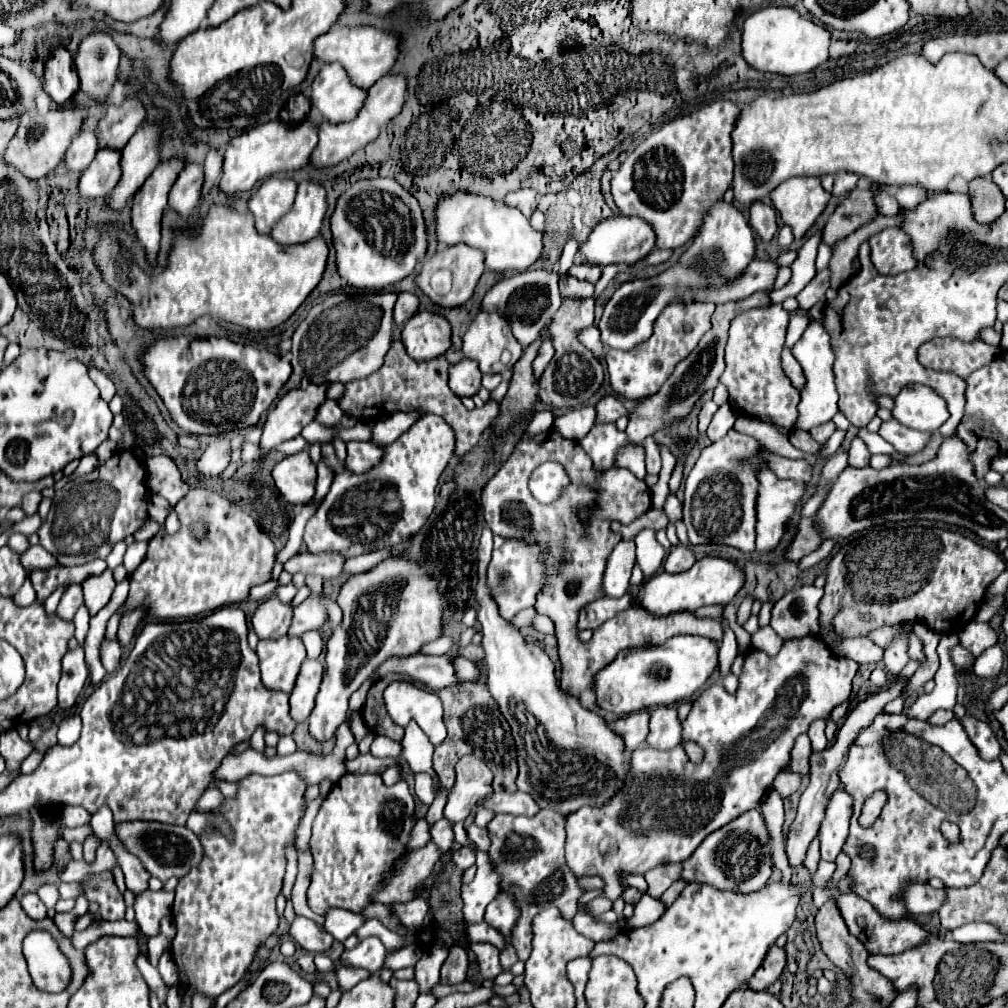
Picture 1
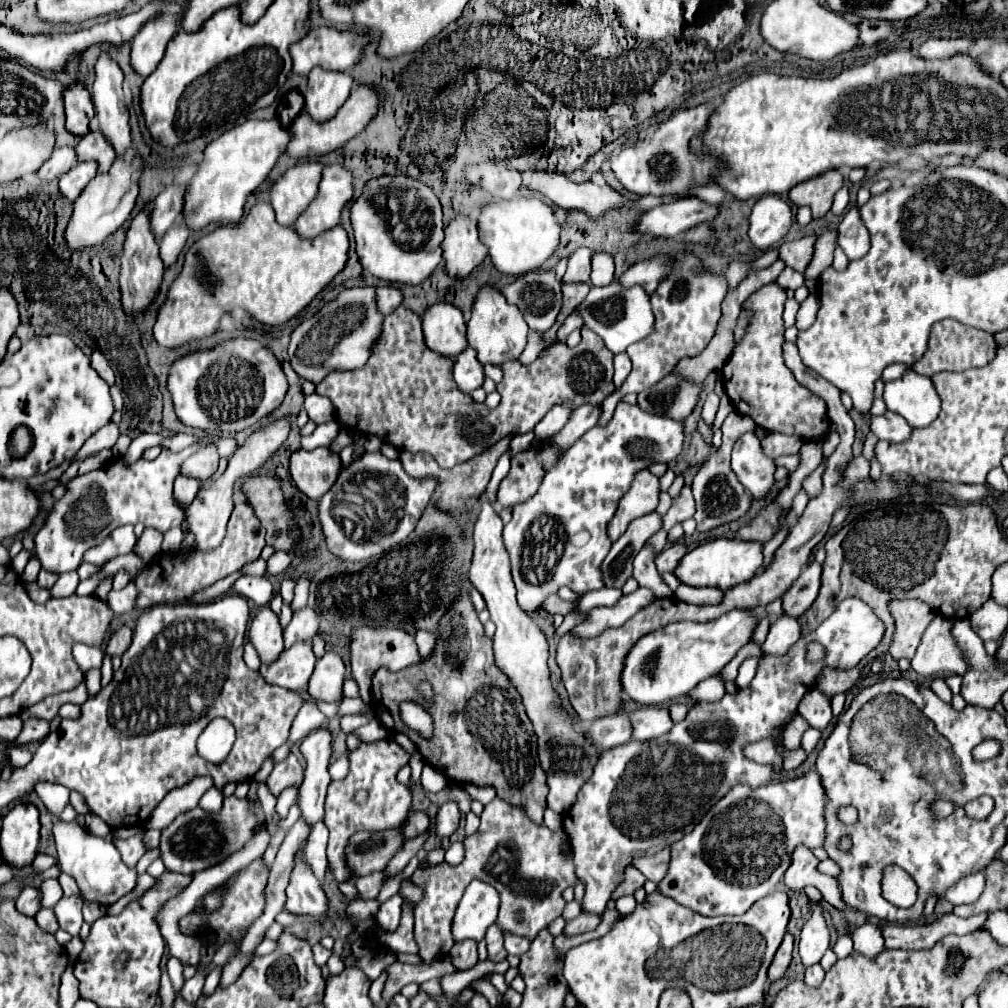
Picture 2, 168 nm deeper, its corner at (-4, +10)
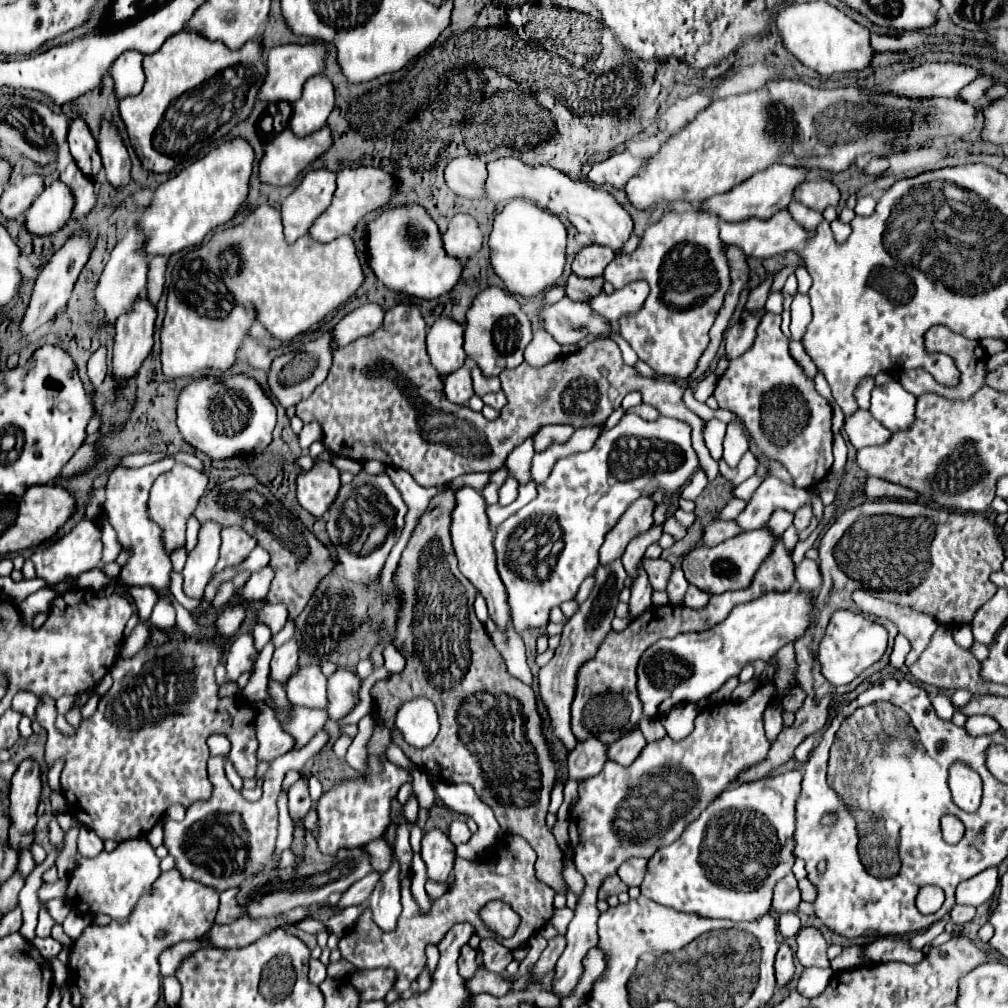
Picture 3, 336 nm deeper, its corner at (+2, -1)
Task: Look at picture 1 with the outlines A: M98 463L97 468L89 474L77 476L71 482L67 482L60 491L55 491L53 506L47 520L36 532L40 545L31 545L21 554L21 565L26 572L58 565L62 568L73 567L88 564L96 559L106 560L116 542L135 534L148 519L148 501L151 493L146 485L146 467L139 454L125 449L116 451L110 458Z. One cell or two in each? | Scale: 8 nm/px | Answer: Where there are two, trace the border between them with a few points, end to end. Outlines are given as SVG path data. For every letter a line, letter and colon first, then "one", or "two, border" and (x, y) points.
A: two, border (39, 545), (44, 547), (56, 559), (58, 564)

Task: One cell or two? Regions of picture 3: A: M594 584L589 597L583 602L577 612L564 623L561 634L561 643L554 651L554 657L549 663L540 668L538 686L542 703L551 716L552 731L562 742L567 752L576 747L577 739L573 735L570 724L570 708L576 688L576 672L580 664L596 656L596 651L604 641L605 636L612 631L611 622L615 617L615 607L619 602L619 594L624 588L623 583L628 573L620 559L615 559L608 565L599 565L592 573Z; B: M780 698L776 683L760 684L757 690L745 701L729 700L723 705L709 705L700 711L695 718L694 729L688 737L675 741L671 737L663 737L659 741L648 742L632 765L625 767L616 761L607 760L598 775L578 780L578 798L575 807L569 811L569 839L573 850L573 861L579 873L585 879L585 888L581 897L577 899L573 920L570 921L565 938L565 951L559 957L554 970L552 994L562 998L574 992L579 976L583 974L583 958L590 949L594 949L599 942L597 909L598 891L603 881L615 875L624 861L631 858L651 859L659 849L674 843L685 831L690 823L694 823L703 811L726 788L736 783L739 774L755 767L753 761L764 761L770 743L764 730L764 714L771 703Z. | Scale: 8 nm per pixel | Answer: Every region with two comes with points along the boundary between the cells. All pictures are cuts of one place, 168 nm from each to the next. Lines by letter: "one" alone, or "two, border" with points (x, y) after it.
A: one
B: one

